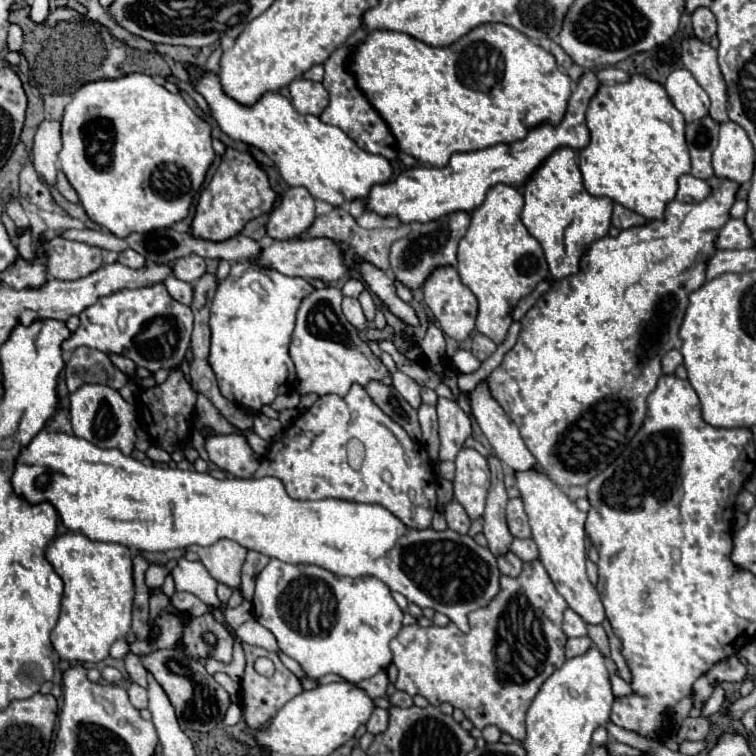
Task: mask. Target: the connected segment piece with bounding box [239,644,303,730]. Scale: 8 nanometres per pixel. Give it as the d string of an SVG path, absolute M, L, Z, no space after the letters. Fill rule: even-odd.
M243 644L243 650L245 650L245 658L247 658L247 666L245 666L245 674L241 678L241 710L243 710L243 718L245 718L245 724L251 728L251 730L259 730L263 728L269 720L275 718L277 710L281 710L281 706L285 706L285 702L289 702L293 696L301 694L303 692L303 686L301 686L301 680L291 674L283 662L279 660L279 656L275 652L269 652L265 648L259 648L259 646L251 646L251 644ZM259 656L267 656L273 660L275 664L275 674L271 678L265 678L261 674L255 672L253 664Z

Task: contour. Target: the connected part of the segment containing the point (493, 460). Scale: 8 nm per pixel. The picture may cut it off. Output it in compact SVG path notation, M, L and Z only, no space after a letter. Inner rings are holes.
M489 456L489 470L491 470L491 488L487 496L487 508L483 514L483 534L487 536L489 550L497 554L505 554L511 546L511 532L505 522L505 506L507 506L507 490L503 484L503 464L497 456Z

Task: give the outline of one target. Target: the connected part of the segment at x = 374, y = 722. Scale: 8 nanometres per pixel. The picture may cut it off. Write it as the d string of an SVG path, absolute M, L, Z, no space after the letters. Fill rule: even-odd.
M375 708L369 722L367 722L367 732L381 734L387 728L387 722L389 722L389 712L383 708Z

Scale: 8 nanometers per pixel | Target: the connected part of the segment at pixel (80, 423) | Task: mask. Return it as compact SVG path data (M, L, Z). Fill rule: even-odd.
M85 384L77 392L71 394L69 406L73 434L93 442L101 448L119 448L123 454L131 454L135 446L135 430L137 430L137 410L127 404L121 394L109 386L101 384Z

